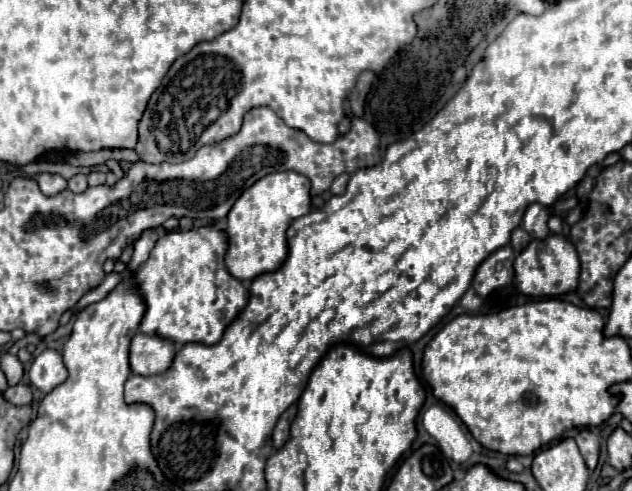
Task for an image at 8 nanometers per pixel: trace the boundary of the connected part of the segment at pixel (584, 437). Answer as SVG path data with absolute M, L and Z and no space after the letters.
M583 428L574 439L576 439L576 445L578 445L578 449L580 449L580 453L588 465L588 471L594 471L598 465L598 453L600 453L598 437L589 429Z

